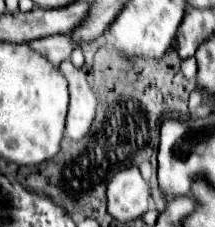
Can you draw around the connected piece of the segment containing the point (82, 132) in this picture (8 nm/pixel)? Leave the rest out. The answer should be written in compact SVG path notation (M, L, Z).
M64 60L60 64L62 74L68 80L70 90L70 108L68 108L68 120L66 120L66 136L74 140L82 140L90 132L92 120L96 116L98 100L86 82L86 76L80 68L76 68L70 60Z

